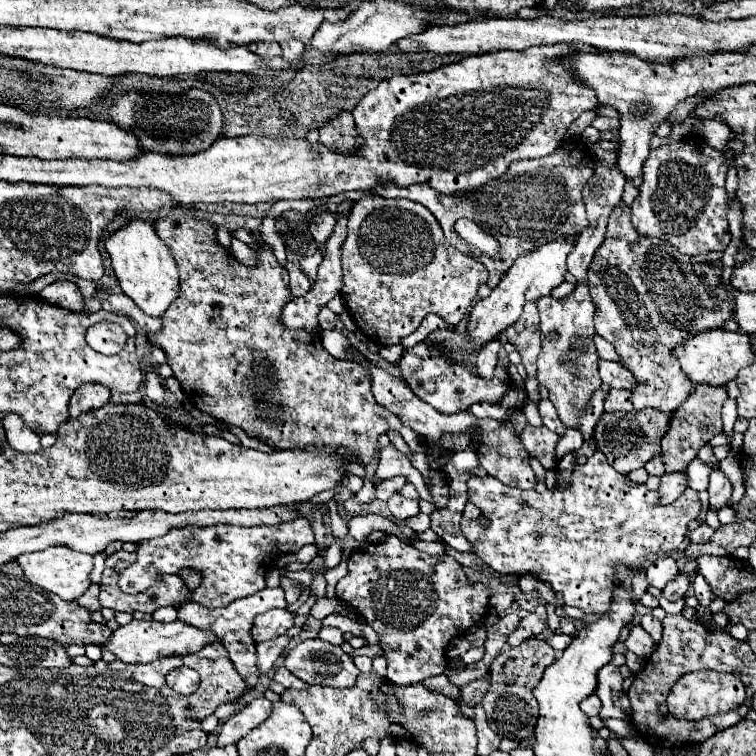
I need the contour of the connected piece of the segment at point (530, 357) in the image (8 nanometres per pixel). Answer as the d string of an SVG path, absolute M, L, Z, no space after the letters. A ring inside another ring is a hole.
M527 303L519 321L507 327L505 333L521 353L521 363L525 365L527 375L535 377L535 371L537 371L535 359L539 355L539 315L537 315L535 303Z

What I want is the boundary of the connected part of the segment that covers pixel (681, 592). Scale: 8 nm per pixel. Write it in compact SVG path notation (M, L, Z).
M681 573L681 575L677 575L673 581L669 581L669 583L665 585L665 589L661 591L661 595L663 595L667 601L679 601L679 599L685 597L687 587L689 587L689 579L687 579L687 575Z

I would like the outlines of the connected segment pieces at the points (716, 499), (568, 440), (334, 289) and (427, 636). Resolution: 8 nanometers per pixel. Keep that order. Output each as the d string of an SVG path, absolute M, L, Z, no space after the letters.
M715 469L711 473L711 481L709 481L709 505L713 509L721 509L727 505L727 499L733 493L733 485L727 479L727 475L721 469Z
M567 428L555 449L557 459L561 459L565 454L579 449L583 442L584 439L579 429Z
M345 219L337 221L333 235L331 235L331 237L327 239L327 243L325 243L325 245L327 245L327 255L323 257L323 261L321 261L321 265L319 265L317 279L313 281L311 289L309 289L303 297L295 297L293 301L289 301L289 303L283 307L279 321L281 321L285 327L289 327L289 329L305 329L305 331L309 331L309 333L319 333L319 331L321 331L321 327L319 327L319 317L317 317L317 315L319 315L319 311L327 305L329 299L341 295L341 287L343 287L339 247L341 247L341 243L343 243L343 237L347 235L345 229L347 229L347 221L345 221Z
M389 535L381 543L375 543L367 545L367 547L361 547L356 549L350 555L348 561L349 575L343 577L339 583L337 583L337 599L339 601L345 601L349 607L353 607L363 619L365 623L369 621L369 625L375 629L375 633L379 635L379 647L383 649L385 657L387 657L387 679L393 681L395 685L411 685L411 683L419 683L427 677L433 677L433 675L439 675L445 671L445 665L447 665L447 659L445 659L445 651L447 651L447 645L455 639L455 637L461 637L465 635L467 629L479 625L483 621L483 617L487 615L487 609L489 609L489 587L485 583L471 583L463 571L463 565L457 563L453 557L449 555L437 555L437 557L431 557L427 553L421 553L419 549L415 549L413 545L397 539L395 535Z

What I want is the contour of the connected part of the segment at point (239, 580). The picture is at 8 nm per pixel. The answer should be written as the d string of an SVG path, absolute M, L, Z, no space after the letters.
M301 503L287 505L295 517L277 525L259 527L235 527L235 525L213 525L213 527L173 527L163 537L139 541L135 549L135 563L125 567L119 575L119 587L123 593L139 593L153 587L163 575L179 575L183 569L195 569L201 573L201 585L193 591L191 601L207 607L225 607L239 597L247 597L253 591L265 587L265 571L283 555L295 553L307 543L315 543L309 519L301 513Z

